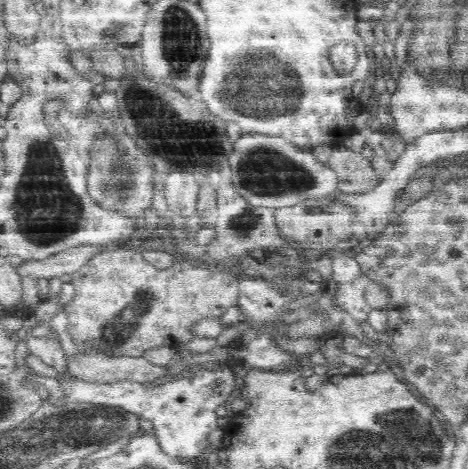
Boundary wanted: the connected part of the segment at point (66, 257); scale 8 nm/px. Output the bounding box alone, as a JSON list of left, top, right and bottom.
[17,241,116,280]

